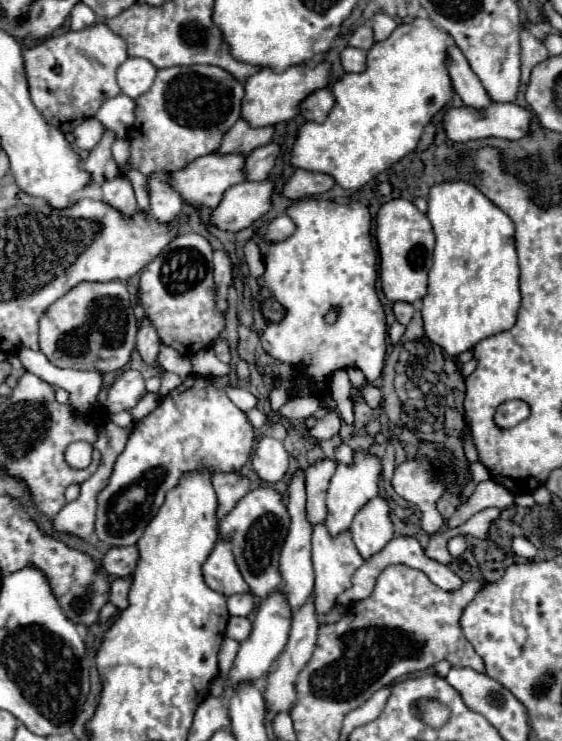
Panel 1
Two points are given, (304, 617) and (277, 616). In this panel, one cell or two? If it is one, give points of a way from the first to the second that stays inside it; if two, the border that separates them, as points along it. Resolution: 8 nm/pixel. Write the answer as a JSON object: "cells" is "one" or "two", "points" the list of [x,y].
{"cells":"two","points":[[263,681],[274,668],[275,662],[286,648],[294,611]]}

